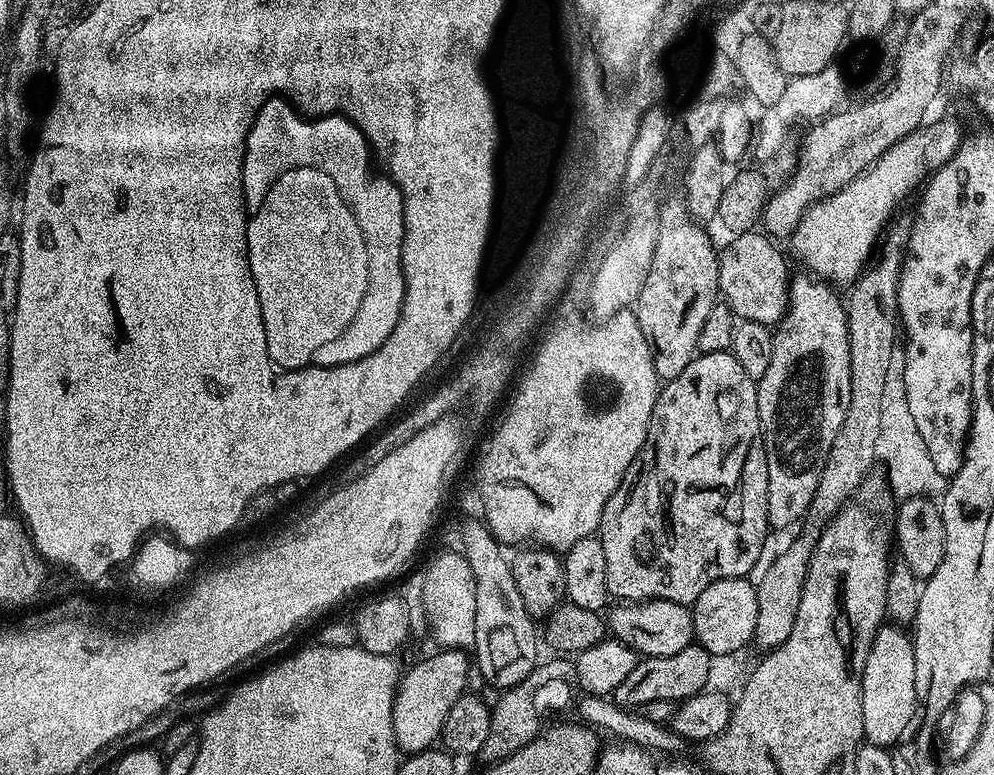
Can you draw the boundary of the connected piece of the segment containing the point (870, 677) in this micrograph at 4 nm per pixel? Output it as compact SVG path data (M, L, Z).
M882 626L878 631L876 631L876 637L874 638L874 642L870 646L870 654L866 658L866 666L862 670L862 726L864 727L864 740L868 741L872 744L876 744L882 748L888 748L889 746L895 746L900 744L901 741L905 739L906 734L904 731L907 730L908 727L911 729L913 727L914 721L912 719L917 719L918 716L918 689L916 686L916 659L914 658L914 650L912 649L912 641L913 637L911 635L908 636L903 627L900 626Z

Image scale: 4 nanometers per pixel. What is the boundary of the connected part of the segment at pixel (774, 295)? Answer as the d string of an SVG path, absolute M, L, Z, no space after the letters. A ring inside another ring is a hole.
M745 230L731 238L717 253L717 287L723 294L721 297L737 319L769 326L777 323L787 307L788 276L783 256L774 248L775 243L761 231Z

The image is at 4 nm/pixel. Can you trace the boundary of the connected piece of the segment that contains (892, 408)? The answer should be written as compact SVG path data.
M890 400L884 402L882 411L884 423L879 430L879 440L875 443L877 459L882 464L884 462L888 468L886 476L891 491L896 494L905 491L900 494L907 497L918 495L929 498L943 497L944 491L948 489L947 477L934 470L933 459L930 458L926 442L914 426L914 420L909 416L908 406L897 404L892 404Z

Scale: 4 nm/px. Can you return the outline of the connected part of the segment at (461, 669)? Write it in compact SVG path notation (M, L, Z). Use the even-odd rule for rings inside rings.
M460 650L437 652L437 656L418 661L405 676L403 673L396 685L396 695L392 697L392 737L401 753L423 752L425 748L433 747L441 739L450 706L465 695L468 687L469 657L467 660L464 657L467 655Z

